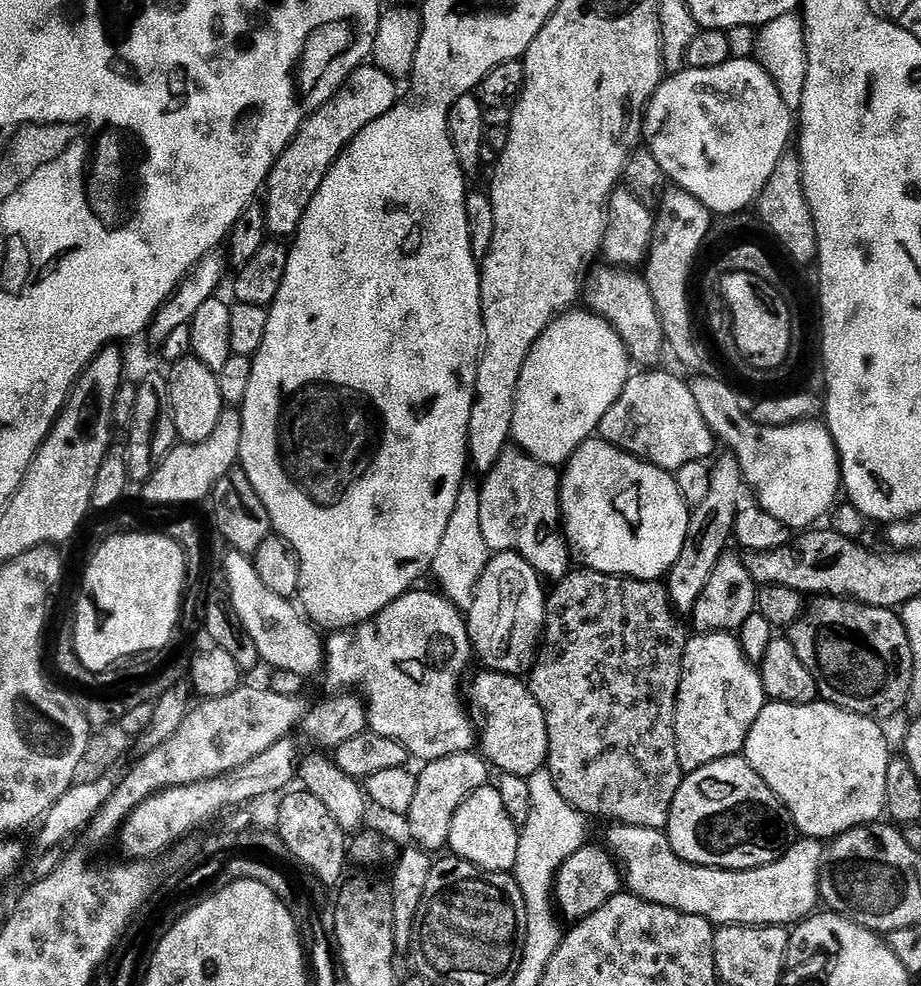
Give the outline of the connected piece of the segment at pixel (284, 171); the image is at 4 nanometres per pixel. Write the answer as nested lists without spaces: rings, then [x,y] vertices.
[[[361,66],[356,68],[345,78],[333,96],[313,116],[309,116],[304,121],[304,125],[300,127],[300,133],[291,140],[283,154],[272,164],[268,182],[262,189],[262,207],[269,237],[295,237],[298,226],[302,222],[302,214],[306,214],[306,206],[310,206],[314,194],[318,194],[318,186],[322,186],[322,178],[326,178],[326,174],[332,169],[334,162],[342,154],[342,150],[346,150],[350,141],[358,134],[362,134],[362,130],[366,130],[366,126],[370,126],[370,122],[382,118],[382,114],[386,114],[398,103],[396,84],[397,81],[393,76],[386,74],[378,67]]]

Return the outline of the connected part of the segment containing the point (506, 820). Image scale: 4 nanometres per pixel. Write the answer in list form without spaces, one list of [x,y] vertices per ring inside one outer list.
[[[485,786],[479,788],[458,806],[454,822],[450,826],[448,848],[461,860],[469,860],[474,866],[485,868],[487,872],[511,873],[518,858],[520,828],[506,814],[499,787]]]

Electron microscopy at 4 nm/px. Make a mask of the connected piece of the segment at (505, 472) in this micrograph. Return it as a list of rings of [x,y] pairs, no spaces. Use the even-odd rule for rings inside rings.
[[[509,446],[483,477],[484,484],[479,485],[482,538],[486,538],[489,553],[518,554],[539,576],[551,582],[563,580],[574,564],[562,531],[560,478],[561,473],[553,465],[538,462]]]

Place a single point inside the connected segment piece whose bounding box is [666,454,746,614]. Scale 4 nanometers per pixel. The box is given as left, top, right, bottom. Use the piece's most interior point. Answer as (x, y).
(713, 522)

